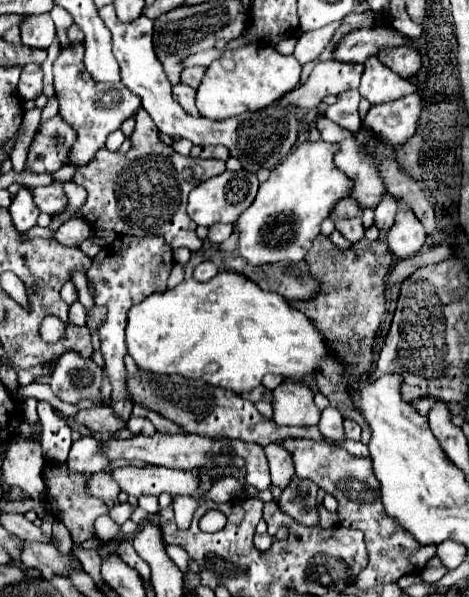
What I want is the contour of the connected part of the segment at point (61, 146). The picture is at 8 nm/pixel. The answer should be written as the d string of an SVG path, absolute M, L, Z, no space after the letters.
M55 115L47 123L39 125L39 137L31 143L27 157L27 171L35 173L53 173L63 167L69 149L77 133L71 125L67 125L61 115Z

